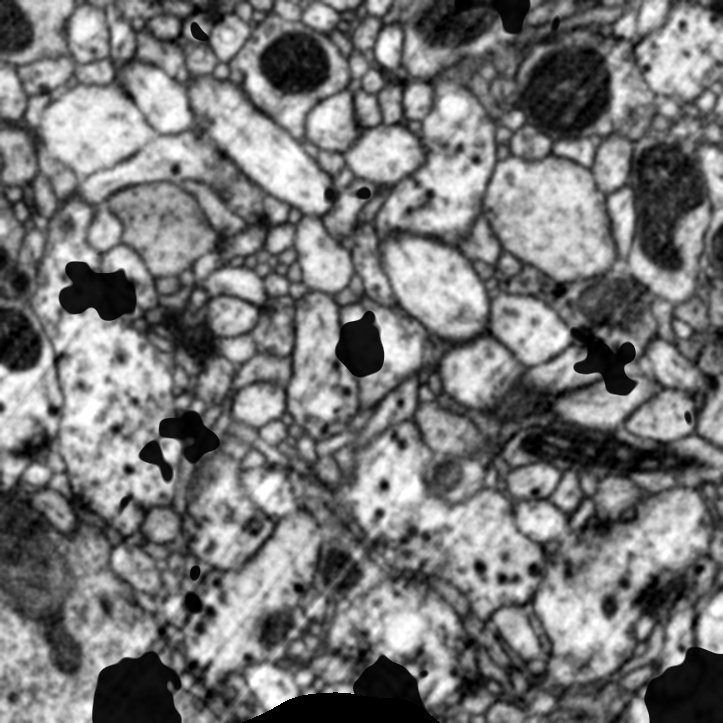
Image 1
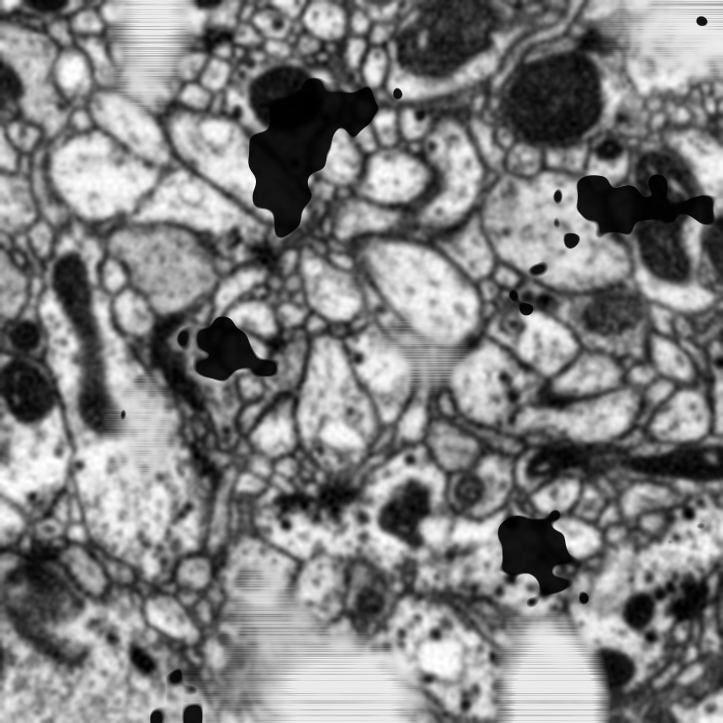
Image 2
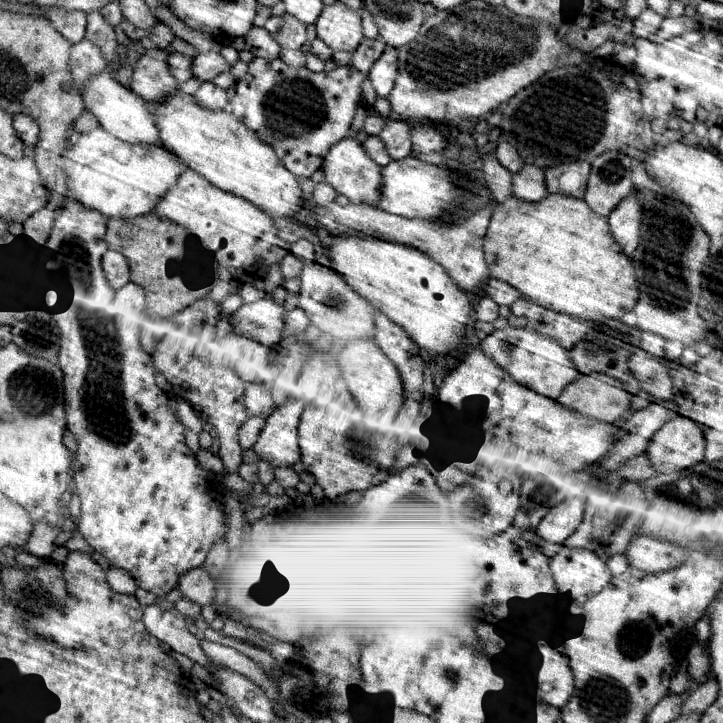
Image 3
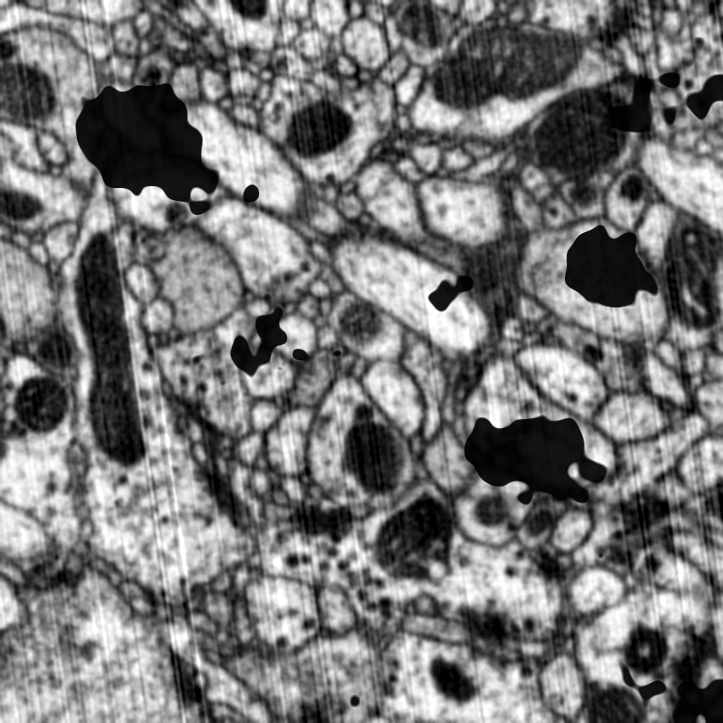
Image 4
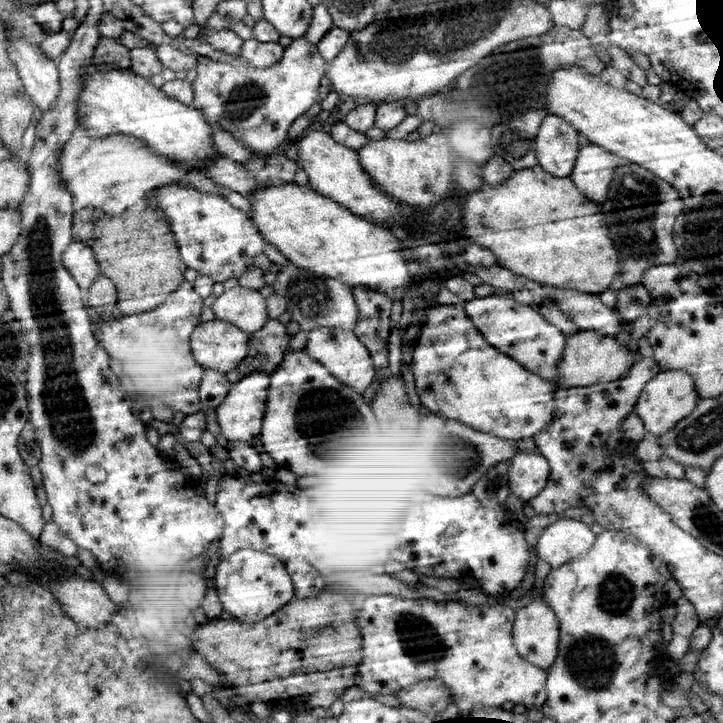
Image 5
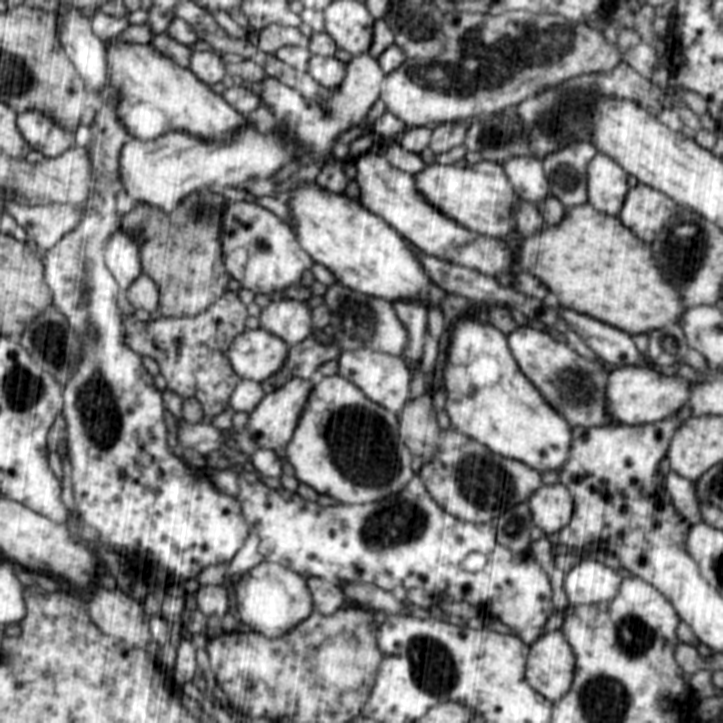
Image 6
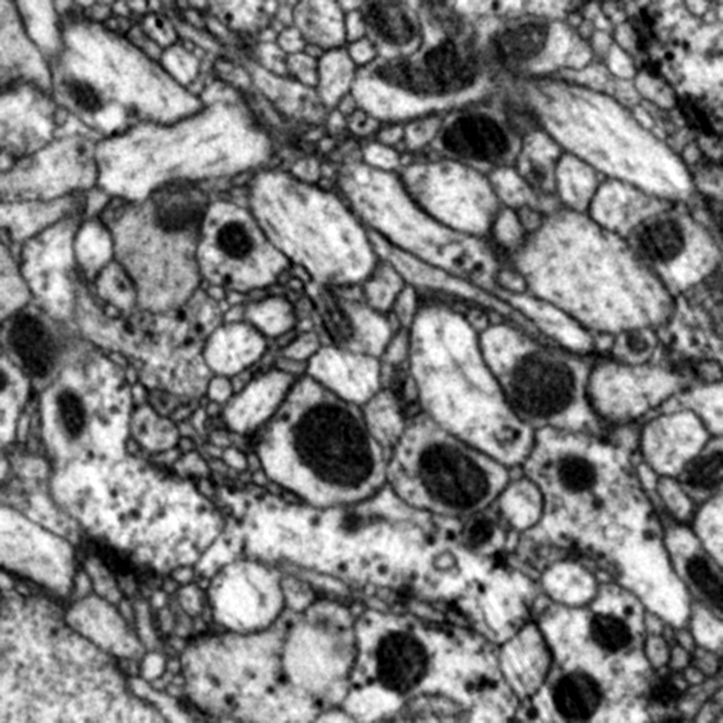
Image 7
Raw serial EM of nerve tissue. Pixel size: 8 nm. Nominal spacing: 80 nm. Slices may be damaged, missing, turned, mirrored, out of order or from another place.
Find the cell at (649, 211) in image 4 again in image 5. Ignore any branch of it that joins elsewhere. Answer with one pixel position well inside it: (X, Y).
(595, 169)

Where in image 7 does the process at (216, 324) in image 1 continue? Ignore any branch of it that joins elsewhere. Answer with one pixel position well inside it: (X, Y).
(236, 345)

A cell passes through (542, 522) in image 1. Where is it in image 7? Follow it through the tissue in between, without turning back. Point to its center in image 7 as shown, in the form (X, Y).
(567, 583)

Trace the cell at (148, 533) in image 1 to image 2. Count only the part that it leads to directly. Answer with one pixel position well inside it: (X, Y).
(197, 574)

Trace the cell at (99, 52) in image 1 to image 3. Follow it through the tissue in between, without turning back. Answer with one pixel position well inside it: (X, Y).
(86, 59)

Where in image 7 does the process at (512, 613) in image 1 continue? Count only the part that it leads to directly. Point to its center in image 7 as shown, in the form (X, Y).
(525, 659)

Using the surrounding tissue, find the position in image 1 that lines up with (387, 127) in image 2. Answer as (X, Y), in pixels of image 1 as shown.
(397, 102)

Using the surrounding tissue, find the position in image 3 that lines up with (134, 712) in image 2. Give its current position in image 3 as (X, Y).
(124, 717)

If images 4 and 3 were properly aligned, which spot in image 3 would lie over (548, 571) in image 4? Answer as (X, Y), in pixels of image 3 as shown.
(539, 559)

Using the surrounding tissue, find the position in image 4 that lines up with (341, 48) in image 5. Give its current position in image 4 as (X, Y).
(417, 84)

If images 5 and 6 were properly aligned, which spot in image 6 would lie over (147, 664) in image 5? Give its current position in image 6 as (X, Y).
(158, 668)

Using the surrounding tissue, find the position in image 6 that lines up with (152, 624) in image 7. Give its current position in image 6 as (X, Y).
(182, 628)

